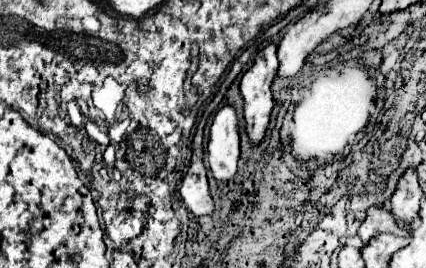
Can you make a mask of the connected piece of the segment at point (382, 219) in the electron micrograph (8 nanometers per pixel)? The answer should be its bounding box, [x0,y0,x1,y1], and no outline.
[358,206,410,244]

